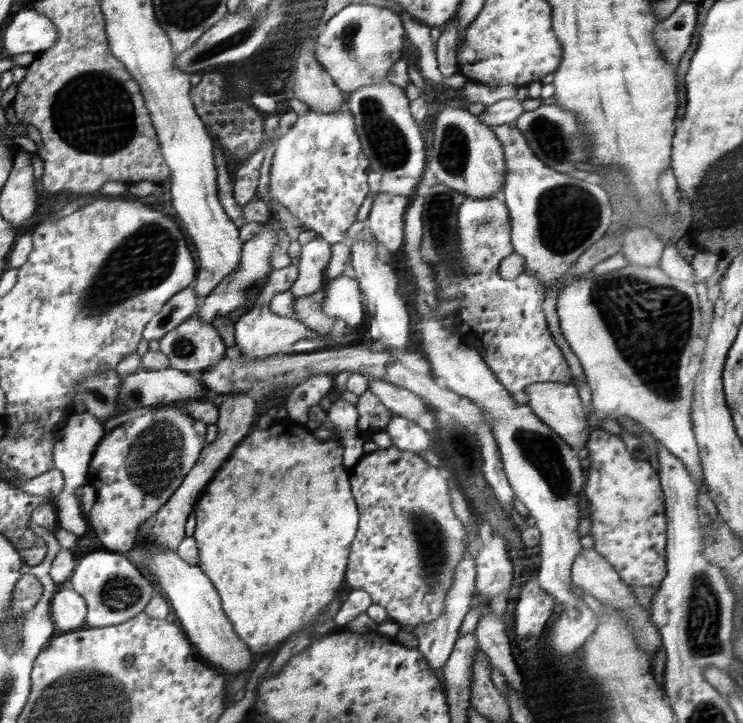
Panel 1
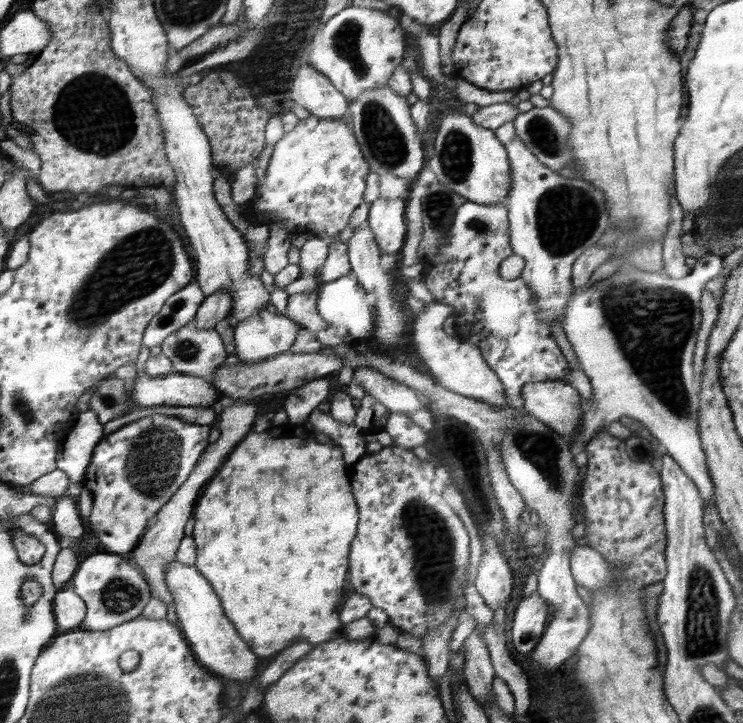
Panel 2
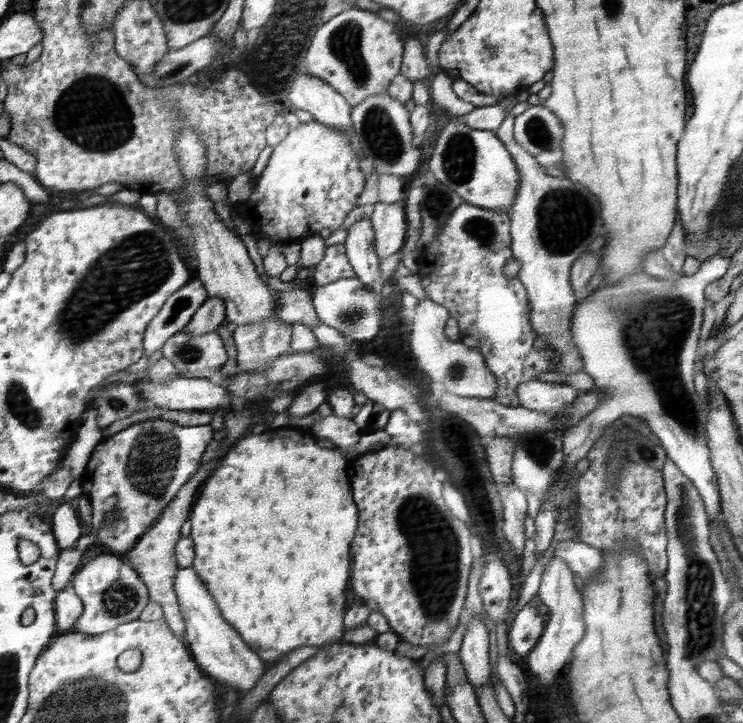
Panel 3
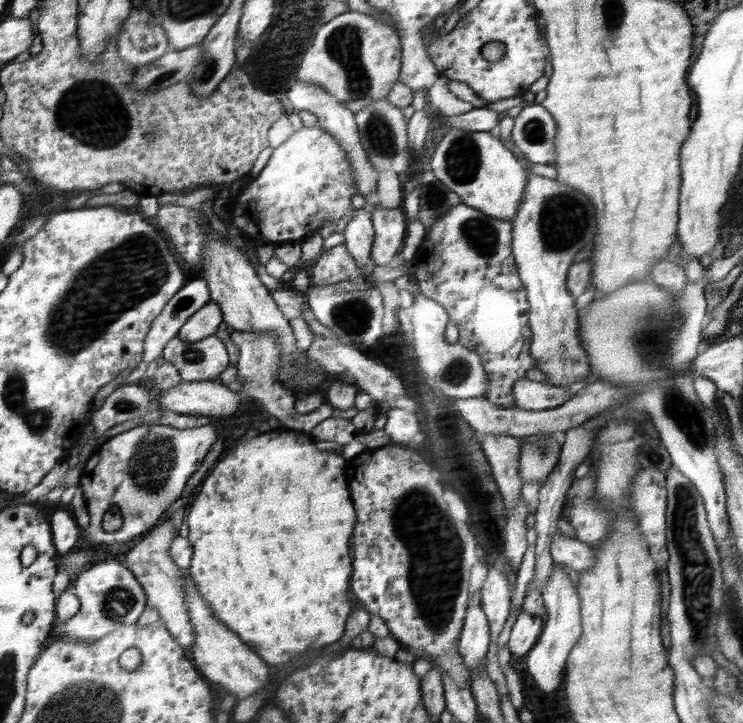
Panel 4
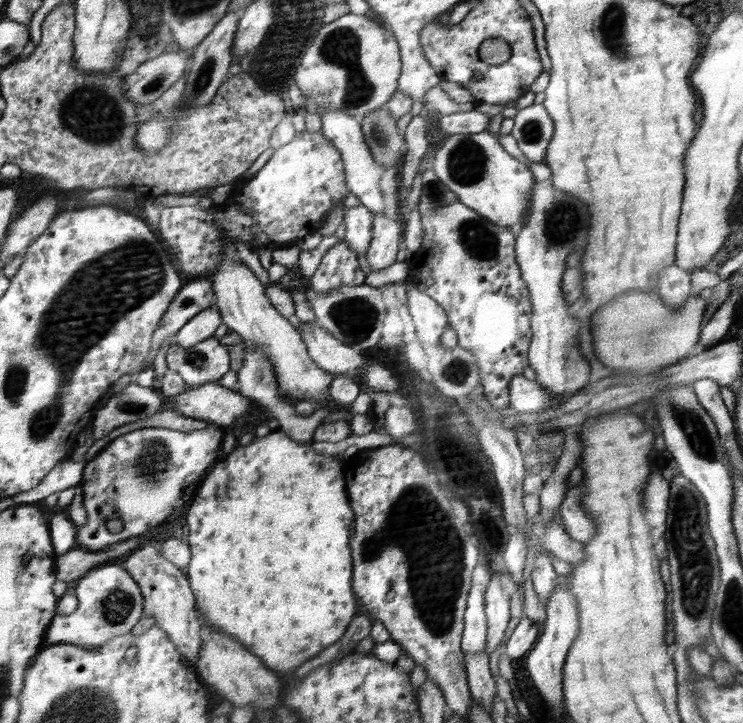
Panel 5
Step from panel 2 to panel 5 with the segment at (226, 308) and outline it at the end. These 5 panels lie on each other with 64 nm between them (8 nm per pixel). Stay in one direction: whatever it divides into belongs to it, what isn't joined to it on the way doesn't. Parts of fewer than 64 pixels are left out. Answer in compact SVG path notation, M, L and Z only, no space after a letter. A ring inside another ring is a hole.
M215 303L208 310L200 312L176 336L175 341L182 347L195 347L215 336L224 324L221 308Z

